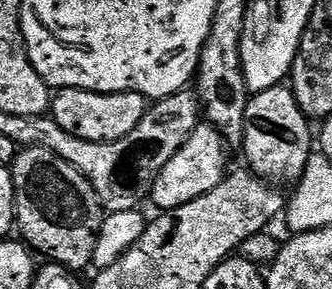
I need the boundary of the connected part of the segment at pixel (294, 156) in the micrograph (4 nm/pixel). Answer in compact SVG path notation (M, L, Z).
M282 84L252 95L245 113L243 151L248 169L259 178L274 184L296 183L307 160L315 153L315 130L299 108L292 89Z

